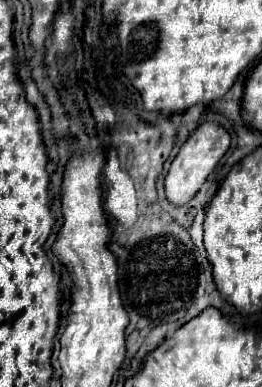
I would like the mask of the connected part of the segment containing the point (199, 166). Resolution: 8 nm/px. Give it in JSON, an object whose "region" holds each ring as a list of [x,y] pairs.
{"region":[[[209,122],[201,124],[187,138],[187,142],[181,146],[177,158],[173,160],[173,164],[169,168],[169,174],[165,176],[165,196],[167,196],[167,200],[173,206],[187,204],[199,192],[199,188],[205,184],[207,176],[213,172],[213,168],[217,166],[217,162],[223,158],[223,154],[227,152],[229,144],[231,144],[231,138],[229,138],[229,134],[221,126],[209,124]]]}

